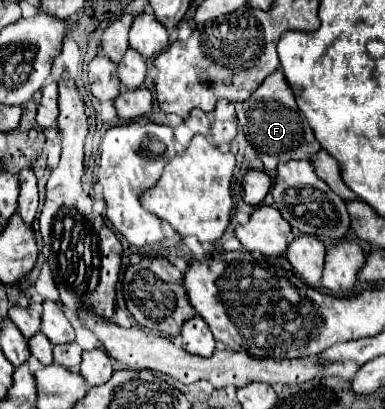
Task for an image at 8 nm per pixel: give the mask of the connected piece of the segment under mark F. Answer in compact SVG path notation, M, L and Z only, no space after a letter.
M276 69L272 75L268 75L258 87L258 91L254 91L254 95L244 101L244 113L240 113L238 119L246 139L258 151L258 157L268 171L276 169L276 165L282 161L310 159L310 155L320 149L320 143L312 135L306 117L298 111L294 93L290 91L282 69Z

